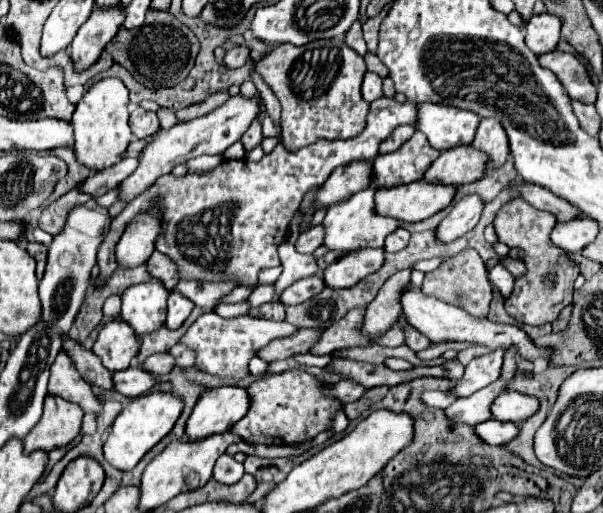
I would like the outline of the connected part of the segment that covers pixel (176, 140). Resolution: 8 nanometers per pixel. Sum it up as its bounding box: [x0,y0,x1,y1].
[119,93,261,201]

